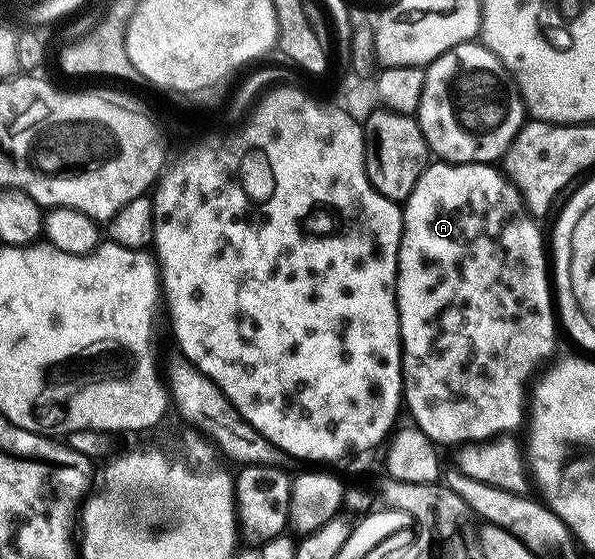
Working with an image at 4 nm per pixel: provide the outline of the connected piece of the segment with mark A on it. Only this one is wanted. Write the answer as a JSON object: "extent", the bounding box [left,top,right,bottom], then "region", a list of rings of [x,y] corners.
{"extent":[395,160,557,447],"region":[[[436,160],[434,163],[428,164],[427,170],[421,175],[421,179],[417,179],[417,187],[413,187],[413,191],[407,196],[406,201],[402,202],[403,210],[403,234],[401,235],[401,247],[399,248],[399,274],[395,280],[395,306],[399,312],[399,338],[403,344],[403,400],[405,409],[411,412],[414,428],[425,431],[425,435],[429,435],[429,439],[435,442],[436,446],[451,445],[450,447],[458,447],[469,441],[485,441],[496,435],[506,434],[508,431],[515,429],[524,424],[525,421],[525,385],[523,389],[523,380],[536,372],[535,365],[542,366],[547,356],[555,349],[555,325],[557,329],[557,313],[553,308],[553,285],[549,280],[549,257],[545,252],[545,233],[538,229],[536,218],[530,216],[526,206],[523,204],[523,197],[516,191],[514,185],[507,180],[506,176],[494,164],[469,163],[468,165],[452,165],[449,161]]]}

